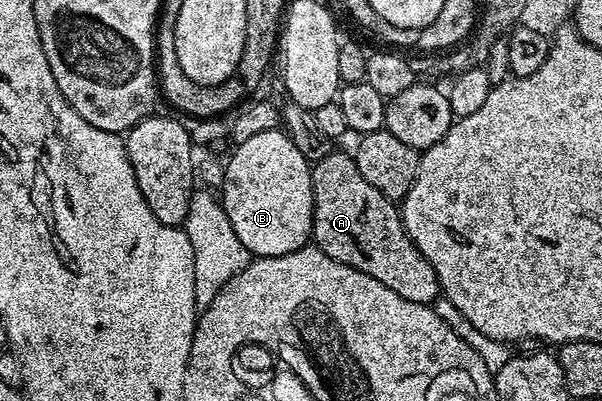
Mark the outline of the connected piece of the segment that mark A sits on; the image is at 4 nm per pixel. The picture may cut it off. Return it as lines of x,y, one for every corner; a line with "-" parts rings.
334,150
327,158
316,161
312,165
313,173
313,235
312,243
327,258
335,258
335,262
343,262
343,266
352,266
355,270
363,270
363,274
371,274
395,290
399,298
407,298
407,302
419,302
432,305
441,296
439,278
423,258
423,254
411,242
401,220
398,205
389,200
363,174
359,174
359,166
352,155
341,150

